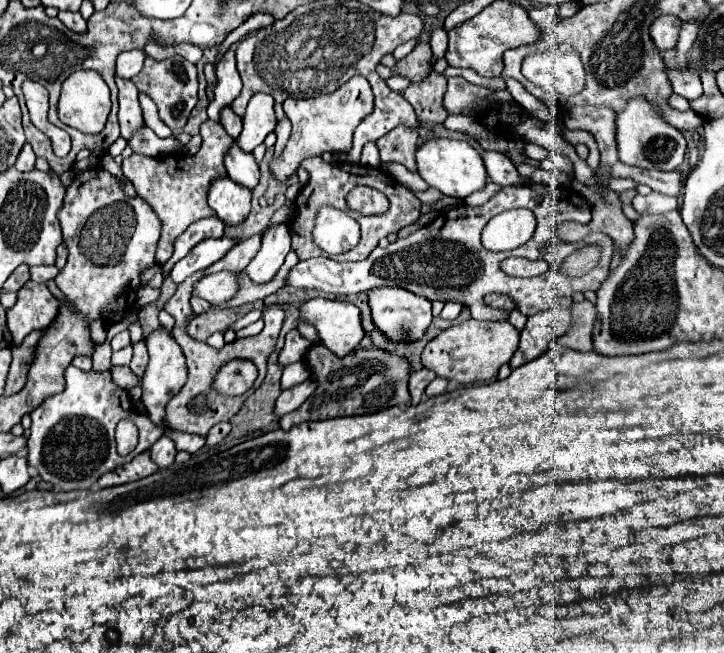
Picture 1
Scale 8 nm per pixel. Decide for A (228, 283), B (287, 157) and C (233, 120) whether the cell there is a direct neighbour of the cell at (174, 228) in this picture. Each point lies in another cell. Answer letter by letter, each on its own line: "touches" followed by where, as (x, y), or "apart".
A: apart
B: apart
C: touches (225, 130)

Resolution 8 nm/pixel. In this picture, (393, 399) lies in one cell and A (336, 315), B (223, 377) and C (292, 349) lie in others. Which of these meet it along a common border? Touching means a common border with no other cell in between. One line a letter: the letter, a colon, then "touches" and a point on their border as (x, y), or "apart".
A: touches (335, 354)
B: apart
C: touches (308, 350)

